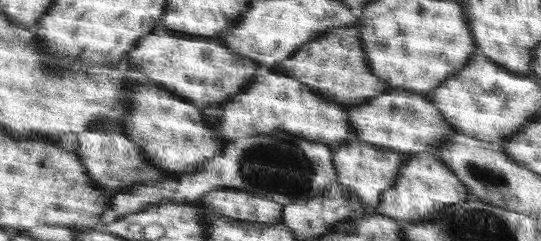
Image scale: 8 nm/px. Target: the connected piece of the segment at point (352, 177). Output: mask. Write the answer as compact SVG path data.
M346 140L333 149L333 166L336 167L338 175L336 184L351 189L371 213L380 205L382 193L393 188L398 181L398 172L406 156L406 152L380 148L365 141Z

